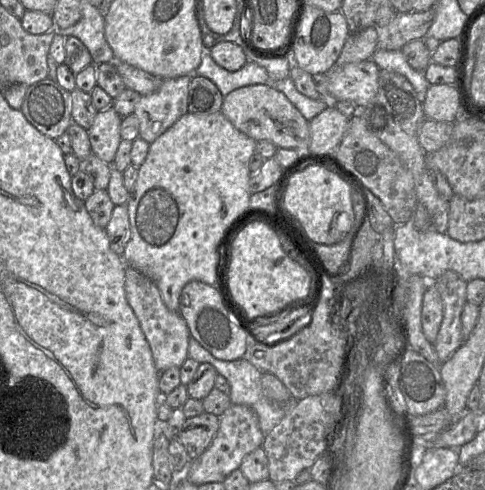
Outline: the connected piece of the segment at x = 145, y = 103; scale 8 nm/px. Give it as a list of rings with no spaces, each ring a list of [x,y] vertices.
[[[192,75],[163,79],[161,87],[154,93],[141,96],[134,109],[139,121],[139,137],[149,144],[153,143],[180,117],[188,113],[188,87]]]

